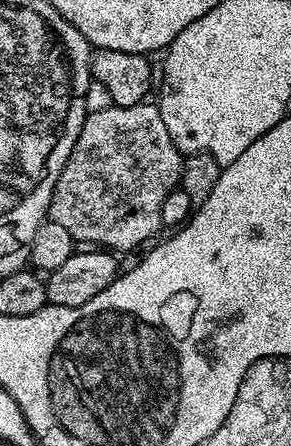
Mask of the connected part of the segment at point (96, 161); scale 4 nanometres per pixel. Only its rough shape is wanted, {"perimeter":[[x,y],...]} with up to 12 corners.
{"perimeter":[[157,105],[87,113],[49,221],[134,252],[184,155]]}

